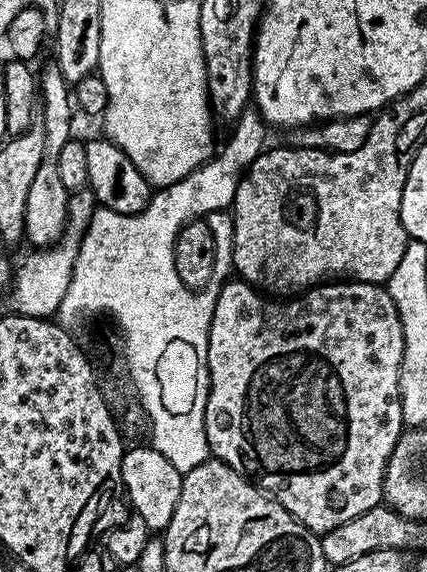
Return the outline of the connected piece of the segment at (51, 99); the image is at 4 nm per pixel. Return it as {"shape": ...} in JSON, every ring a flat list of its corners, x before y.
{"shape":[[54,63,39,77,39,124,44,131,43,152,37,174,33,177,33,186,29,189,29,201,25,203,25,239,35,249,46,249,62,240,63,230,67,228,67,200,69,192,61,181,58,171,58,154,62,146,73,137,71,125,75,107,71,98,69,84]]}

